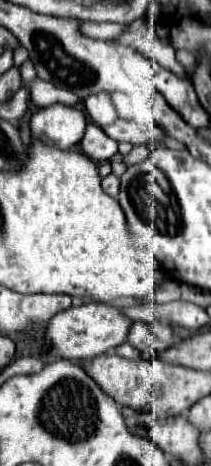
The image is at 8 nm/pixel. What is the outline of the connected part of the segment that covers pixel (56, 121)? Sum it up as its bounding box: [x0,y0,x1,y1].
[30,105,86,149]

